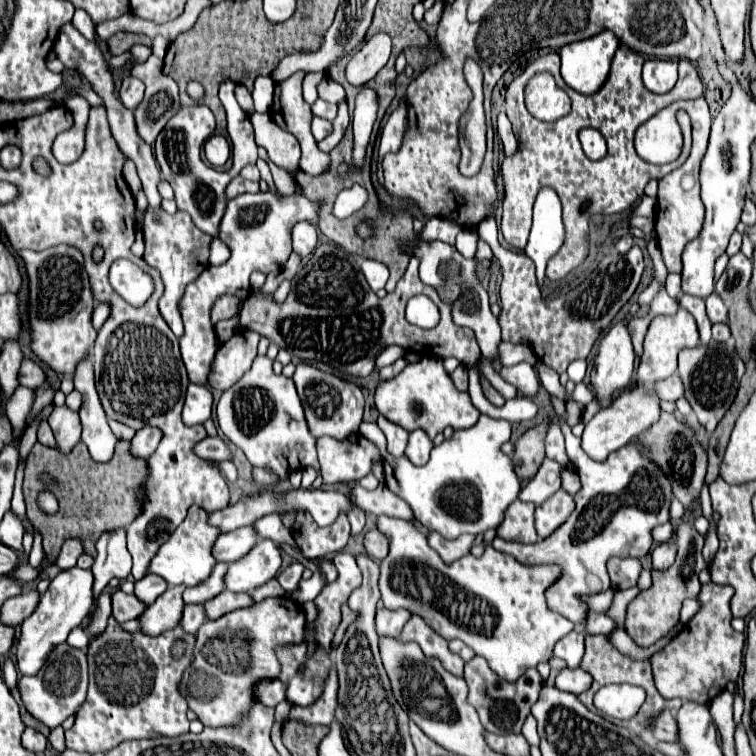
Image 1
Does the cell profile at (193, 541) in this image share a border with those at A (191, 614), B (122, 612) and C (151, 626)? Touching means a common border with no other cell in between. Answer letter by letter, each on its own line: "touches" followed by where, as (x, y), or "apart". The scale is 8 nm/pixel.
A: apart
B: apart
C: touches (177, 585)

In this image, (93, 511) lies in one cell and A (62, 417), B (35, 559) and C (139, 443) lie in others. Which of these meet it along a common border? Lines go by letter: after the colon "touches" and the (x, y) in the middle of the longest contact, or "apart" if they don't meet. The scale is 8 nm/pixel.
A: touches (69, 453)
B: touches (41, 541)
C: touches (131, 453)

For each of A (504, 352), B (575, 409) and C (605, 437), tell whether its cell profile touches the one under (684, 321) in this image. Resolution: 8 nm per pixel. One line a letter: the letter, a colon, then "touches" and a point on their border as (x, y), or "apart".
A: apart
B: apart
C: touches (643, 385)

